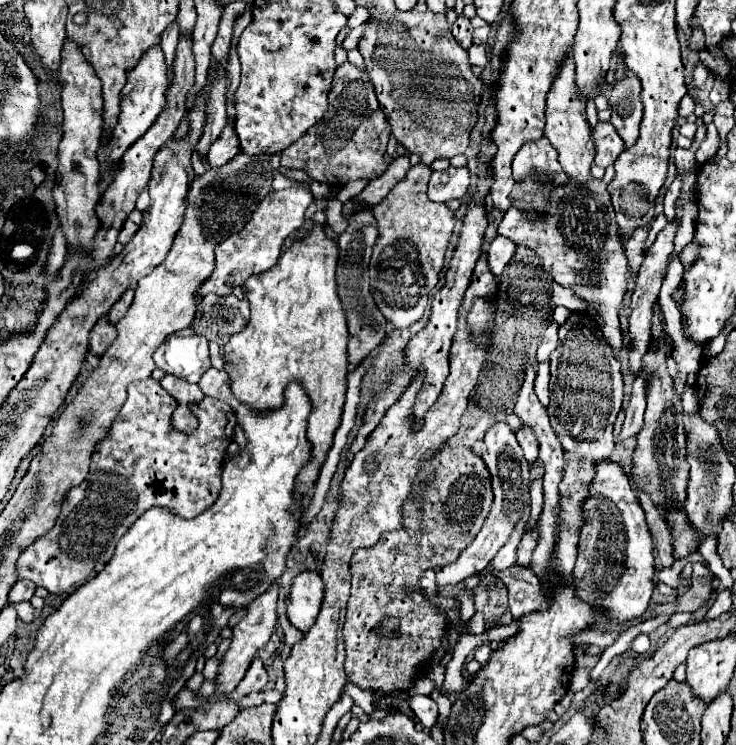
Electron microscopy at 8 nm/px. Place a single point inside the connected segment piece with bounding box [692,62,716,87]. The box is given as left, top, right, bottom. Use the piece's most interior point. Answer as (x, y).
(701, 73)

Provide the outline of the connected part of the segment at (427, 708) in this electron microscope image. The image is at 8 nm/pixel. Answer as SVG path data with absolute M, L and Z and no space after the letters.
M414 695L414 697L410 697L408 699L408 707L414 711L418 721L426 729L430 729L436 723L436 719L438 719L438 705L430 697L426 697L426 695Z

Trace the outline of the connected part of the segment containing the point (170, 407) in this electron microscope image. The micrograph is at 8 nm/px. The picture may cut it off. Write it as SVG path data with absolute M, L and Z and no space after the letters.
M152 377L142 379L140 383L132 383L132 387L128 387L126 403L122 405L106 437L96 445L96 451L92 453L92 467L88 479L84 479L84 483L74 487L66 495L62 503L62 513L52 531L44 535L44 539L28 547L24 555L20 555L18 575L22 579L32 579L38 587L44 587L56 595L70 593L68 589L80 587L84 581L90 579L94 563L108 563L118 539L148 509L164 507L182 519L192 519L206 511L218 499L222 487L222 461L234 435L236 415L232 413L232 407L224 401L204 397L200 403L188 405L192 415L198 419L198 427L194 431L178 431L172 425L172 413L176 407L178 403Z

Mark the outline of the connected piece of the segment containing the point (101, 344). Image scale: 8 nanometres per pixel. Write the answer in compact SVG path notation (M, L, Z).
M100 319L100 323L96 323L90 331L90 353L104 355L114 339L116 339L116 327L108 325L106 319Z

